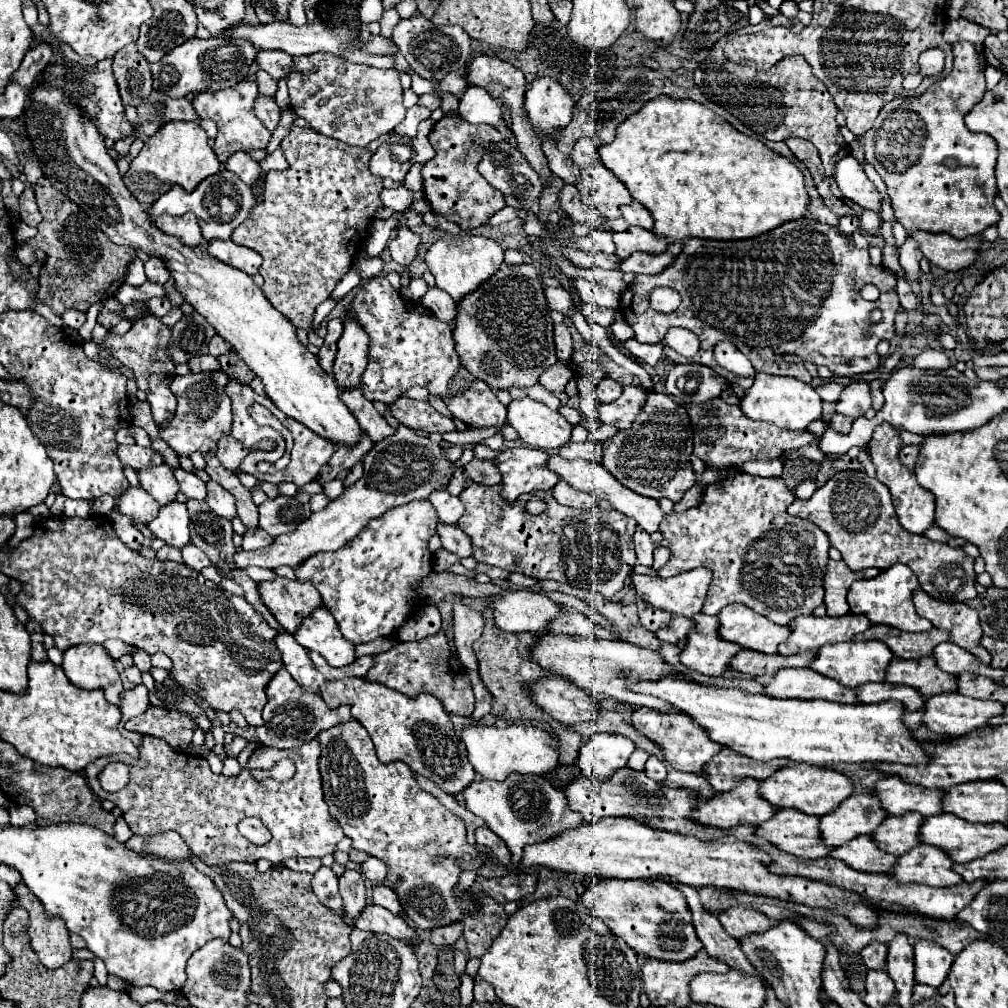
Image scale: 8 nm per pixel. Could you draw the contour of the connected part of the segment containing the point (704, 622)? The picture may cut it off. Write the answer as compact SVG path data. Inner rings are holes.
M698 614L694 616L696 630L688 634L686 648L680 654L680 662L690 670L706 676L722 676L730 668L730 660L742 650L742 646L720 638L720 622L716 616Z

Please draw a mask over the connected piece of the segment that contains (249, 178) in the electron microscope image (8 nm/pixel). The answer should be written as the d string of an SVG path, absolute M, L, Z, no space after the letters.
M234 152L228 160L226 160L226 168L230 172L234 172L242 182L246 182L248 186L252 186L258 176L260 176L260 166L258 162L254 162L246 152Z

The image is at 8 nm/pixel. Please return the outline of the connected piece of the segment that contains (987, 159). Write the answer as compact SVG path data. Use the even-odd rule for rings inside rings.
M970 42L952 44L952 54L954 54L954 68L944 80L932 84L930 90L926 90L920 96L900 96L888 102L878 112L874 126L864 136L854 140L852 148L856 146L864 148L866 162L870 162L878 170L878 174L888 186L888 196L896 220L908 232L926 230L926 232L946 232L954 238L968 238L982 234L988 226L1000 220L1000 214L994 208L994 196L998 194L996 176L994 176L998 146L992 136L974 134L964 124L964 116L982 100L986 92L986 80L984 80L986 60Z

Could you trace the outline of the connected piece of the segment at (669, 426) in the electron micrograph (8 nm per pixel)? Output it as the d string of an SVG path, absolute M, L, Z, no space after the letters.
M648 392L646 404L636 420L626 430L602 444L604 468L626 488L648 498L670 498L678 502L688 488L696 484L696 474L690 464L692 456L692 426L688 412L682 404L674 402L668 394Z

